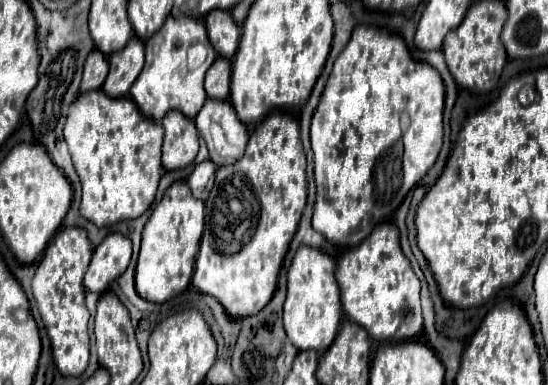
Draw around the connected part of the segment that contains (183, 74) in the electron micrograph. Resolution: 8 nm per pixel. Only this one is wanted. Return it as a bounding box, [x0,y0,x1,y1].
[131,17,217,121]

